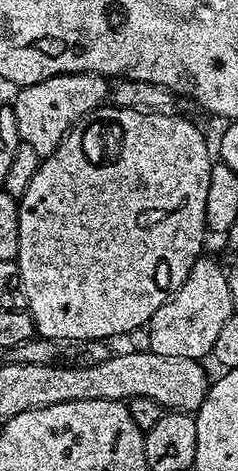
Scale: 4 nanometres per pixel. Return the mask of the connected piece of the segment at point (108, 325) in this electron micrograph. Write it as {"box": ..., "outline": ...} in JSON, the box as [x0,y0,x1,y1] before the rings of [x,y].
{"box":[19,106,215,342],"outline":[[[112,106],[100,109],[99,116],[110,120],[115,127],[121,128],[119,135],[121,147],[116,153],[114,164],[96,164],[89,160],[89,152],[85,149],[85,135],[93,124],[92,115],[85,116],[69,133],[59,142],[59,146],[50,156],[42,159],[39,170],[35,170],[35,178],[31,178],[31,186],[19,197],[19,278],[21,288],[25,291],[27,311],[33,317],[36,335],[42,340],[56,340],[58,342],[72,342],[75,338],[95,338],[96,340],[109,340],[113,336],[132,334],[144,329],[149,320],[159,310],[159,306],[166,304],[183,286],[191,266],[202,255],[207,237],[205,226],[205,207],[207,206],[207,182],[211,182],[211,170],[215,160],[211,155],[211,144],[205,141],[205,136],[189,120],[181,116],[173,116],[169,112],[136,112],[123,110]]]}

